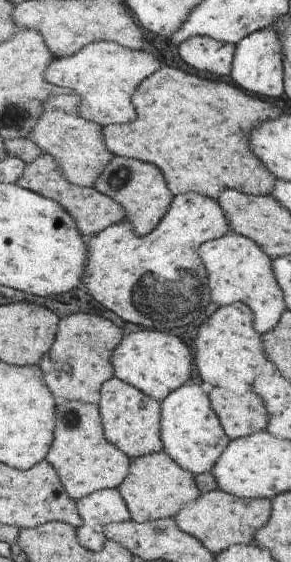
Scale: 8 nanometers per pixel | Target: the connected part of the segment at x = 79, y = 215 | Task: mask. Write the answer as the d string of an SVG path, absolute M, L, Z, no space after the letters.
M49 154L38 157L32 164L28 164L18 184L21 187L40 193L43 197L58 201L76 221L78 230L85 239L94 237L110 225L122 222L126 217L126 209L112 197L103 195L93 186L78 186L77 184L71 183L64 176L58 161Z

